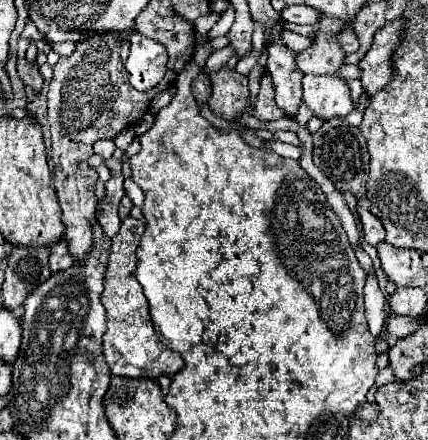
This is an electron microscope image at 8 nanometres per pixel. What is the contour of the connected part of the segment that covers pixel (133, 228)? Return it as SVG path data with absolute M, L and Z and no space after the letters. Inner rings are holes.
M127 216L121 222L119 232L111 238L107 274L103 282L101 302L107 310L107 332L103 334L103 354L105 362L115 376L127 378L157 378L157 376L175 376L183 368L183 358L177 352L171 352L155 334L147 298L143 294L141 284L135 278L135 250L139 246L139 238L145 232L145 224Z

